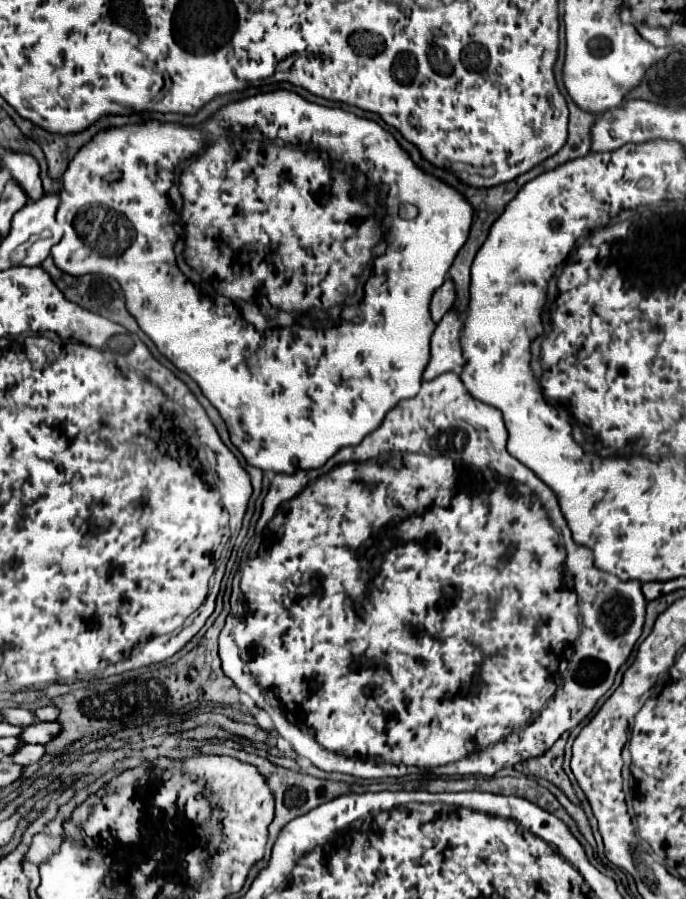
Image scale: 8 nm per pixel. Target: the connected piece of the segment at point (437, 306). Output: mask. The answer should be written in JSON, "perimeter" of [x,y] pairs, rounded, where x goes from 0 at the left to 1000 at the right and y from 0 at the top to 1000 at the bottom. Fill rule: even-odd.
{"perimeter":[[[649,311],[643,320],[634,323],[631,327],[631,334],[628,334],[628,356],[631,358],[640,358],[660,340],[660,334],[663,334],[663,323],[660,323],[660,314]]]}

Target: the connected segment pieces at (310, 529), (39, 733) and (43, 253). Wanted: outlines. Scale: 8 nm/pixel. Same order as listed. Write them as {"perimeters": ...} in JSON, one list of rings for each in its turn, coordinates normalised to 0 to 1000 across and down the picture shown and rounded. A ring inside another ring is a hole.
{"perimeters":[[[[649,414],[646,418],[637,418],[637,420],[628,423],[628,425],[617,425],[614,436],[608,438],[608,443],[599,443],[599,445],[593,445],[593,447],[582,447],[582,452],[576,452],[576,456],[570,456],[570,458],[564,461],[564,465],[558,467],[558,472],[555,472],[550,478],[544,478],[535,487],[529,487],[529,492],[526,492],[523,496],[509,496],[509,498],[494,501],[494,505],[488,505],[488,509],[483,509],[471,521],[462,521],[461,523],[436,523],[436,525],[424,527],[424,538],[418,536],[418,527],[404,527],[401,534],[395,536],[395,543],[392,543],[392,547],[389,547],[389,552],[386,552],[382,570],[372,587],[372,603],[375,603],[375,607],[372,607],[369,612],[363,612],[363,616],[360,616],[360,618],[354,621],[354,625],[351,625],[351,627],[354,627],[354,630],[351,630],[351,666],[335,666],[337,669],[351,669],[351,679],[340,681],[340,685],[337,685],[337,690],[343,690],[343,699],[340,699],[340,692],[331,690],[328,699],[322,701],[319,705],[318,727],[322,736],[325,736],[325,747],[343,759],[345,765],[351,765],[354,770],[360,770],[360,772],[366,774],[366,770],[372,768],[372,756],[375,756],[375,761],[378,761],[386,770],[398,770],[398,772],[404,774],[407,785],[395,785],[395,790],[392,790],[392,794],[395,794],[395,799],[398,799],[398,803],[401,803],[401,812],[407,814],[407,819],[413,819],[418,825],[424,825],[424,830],[430,832],[430,836],[433,836],[436,841],[450,843],[453,850],[462,852],[465,857],[474,857],[474,859],[500,859],[500,861],[512,861],[512,863],[538,868],[587,864],[592,862],[592,852],[608,852],[608,854],[620,854],[620,857],[622,857],[622,854],[634,854],[634,861],[652,861],[652,863],[681,863],[681,861],[719,863],[722,859],[727,859],[727,857],[733,857],[733,854],[745,854],[745,852],[751,852],[751,850],[759,848],[759,845],[783,843],[783,841],[794,839],[794,836],[818,821],[821,814],[835,812],[835,810],[867,788],[870,779],[894,763],[894,756],[897,756],[899,745],[902,745],[902,743],[911,739],[911,734],[917,732],[917,727],[920,727],[926,714],[929,714],[931,707],[934,707],[934,699],[937,699],[937,692],[940,692],[940,674],[943,674],[943,667],[937,665],[934,647],[931,647],[931,645],[908,647],[908,645],[902,645],[902,643],[897,643],[897,641],[891,641],[891,638],[882,638],[882,636],[870,634],[867,627],[864,627],[862,614],[859,614],[856,610],[850,610],[850,607],[841,607],[841,605],[835,603],[835,598],[832,598],[832,594],[829,594],[829,587],[827,587],[827,581],[824,581],[824,576],[821,576],[821,572],[818,572],[818,567],[815,567],[815,558],[812,558],[812,552],[806,549],[806,545],[803,545],[794,536],[789,536],[789,534],[786,534],[768,518],[762,518],[757,512],[751,512],[751,509],[745,509],[745,507],[739,505],[739,529],[742,529],[745,534],[754,534],[754,536],[759,536],[759,538],[768,538],[783,552],[780,552],[771,543],[765,543],[765,545],[768,545],[765,549],[762,549],[762,547],[759,547],[759,549],[748,549],[748,536],[745,536],[742,532],[733,532],[730,527],[716,529],[716,527],[710,527],[710,525],[704,525],[704,523],[692,523],[690,518],[687,518],[687,521],[678,518],[678,516],[710,518],[710,514],[722,514],[722,509],[727,509],[727,501],[736,501],[739,487],[742,487],[742,483],[739,483],[739,478],[736,478],[736,472],[733,472],[733,465],[730,465],[727,456],[724,456],[724,454],[716,454],[716,452],[710,452],[710,449],[704,449],[704,447],[695,447],[692,443],[687,443],[687,440],[681,438],[675,425],[669,423],[669,418],[666,418],[663,414]],[[797,572],[800,572],[803,581],[815,585],[815,590],[818,590],[818,594],[821,594],[821,603],[824,603],[824,612],[827,612],[827,632],[829,632],[829,636],[835,638],[835,650],[838,650],[838,661],[841,661],[841,665],[844,665],[844,674],[841,674],[841,667],[821,665],[821,627],[824,627],[824,612],[821,612],[818,598],[815,598],[812,590],[803,585]],[[844,681],[847,681],[847,687],[850,687],[847,707],[844,707]],[[348,721],[354,721],[354,723],[360,725],[360,743],[363,743],[366,750],[360,750],[360,747],[354,745],[354,734],[351,734],[354,725],[351,725]],[[821,736],[829,736],[829,741],[827,741],[827,745],[824,745],[824,750],[821,750],[821,763],[815,765]]],[[[51,803],[39,810],[34,810],[34,816],[28,816],[28,823],[34,828],[66,828],[86,814],[83,803]]],[[[63,267],[63,269],[54,269],[51,278],[39,283],[39,287],[31,291],[31,296],[60,296],[60,291],[69,287],[69,278],[71,278],[71,269],[74,267]]]]}

